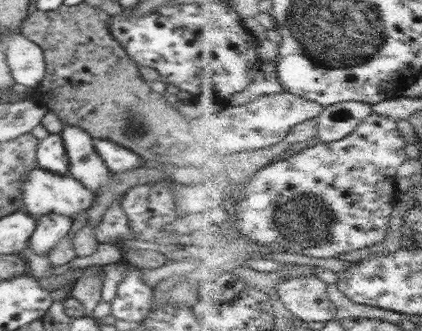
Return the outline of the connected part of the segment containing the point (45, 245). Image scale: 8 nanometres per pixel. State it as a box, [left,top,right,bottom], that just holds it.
[29,214,72,257]

